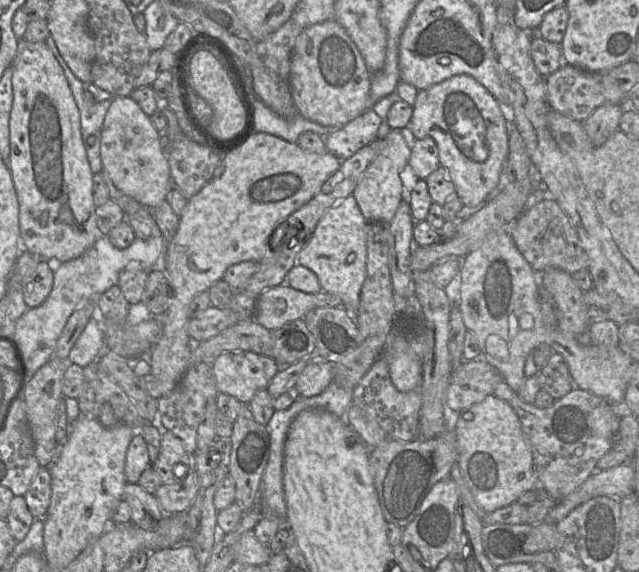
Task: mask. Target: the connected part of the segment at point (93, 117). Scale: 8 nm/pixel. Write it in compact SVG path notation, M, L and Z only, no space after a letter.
M51 35L47 36L45 42L64 70L71 92L79 109L81 136L91 171L93 174L101 172L103 170L100 154L101 131L105 115L113 99L111 98L100 102L87 103L83 96L84 83L70 70L60 55L53 37Z

